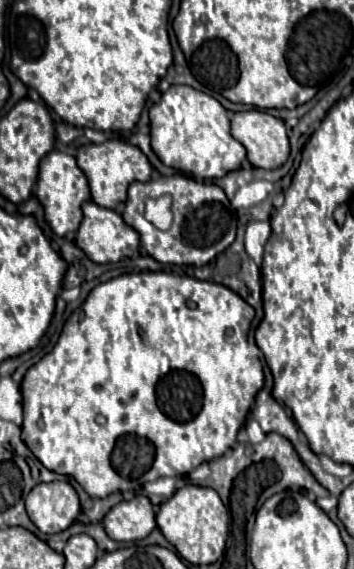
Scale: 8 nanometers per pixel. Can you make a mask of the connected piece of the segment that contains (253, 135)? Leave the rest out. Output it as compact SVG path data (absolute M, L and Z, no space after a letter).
M250 109L234 113L232 137L248 151L248 161L260 169L278 169L286 163L290 145L284 121L268 115L266 111Z

